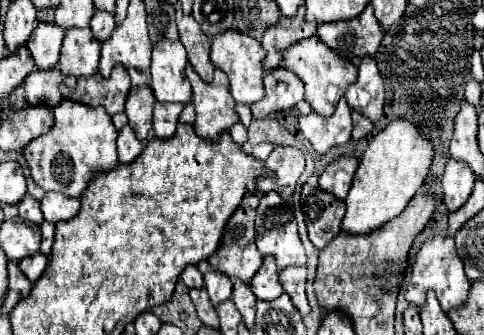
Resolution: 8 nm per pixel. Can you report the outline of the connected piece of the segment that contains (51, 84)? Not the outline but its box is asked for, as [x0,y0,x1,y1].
[23,67,75,107]

